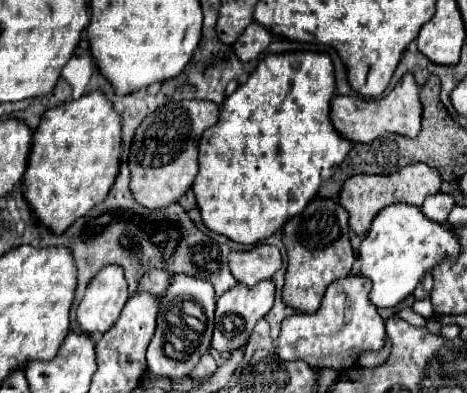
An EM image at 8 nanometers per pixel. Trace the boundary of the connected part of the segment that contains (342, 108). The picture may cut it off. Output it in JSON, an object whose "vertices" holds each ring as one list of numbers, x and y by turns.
{"vertices":[[406,74,382,98,364,100,356,96,334,96,330,104,330,120,338,130,338,134,350,142,360,142,360,144,370,144,386,132,414,138,420,132,420,118,422,118,422,104,418,98,418,84,414,82,412,74]]}

